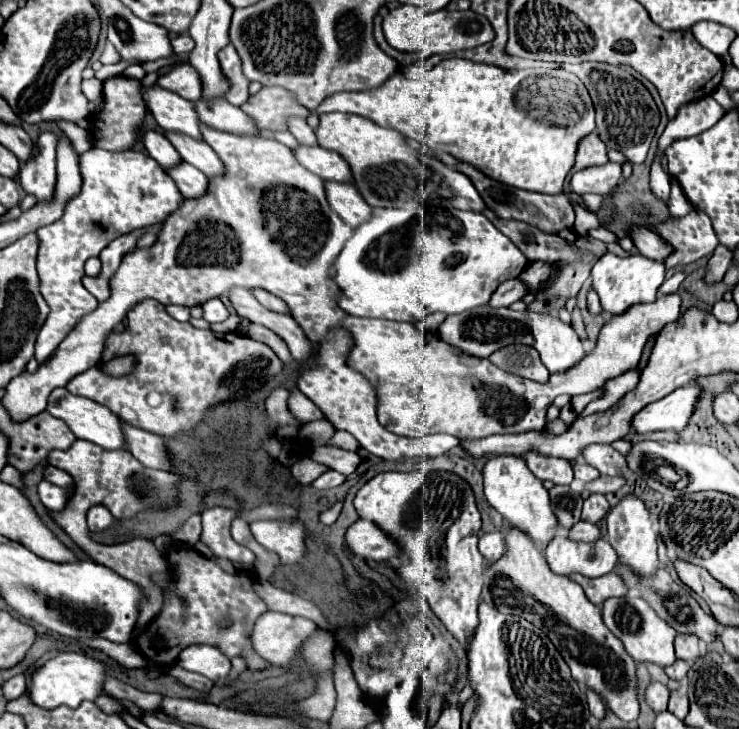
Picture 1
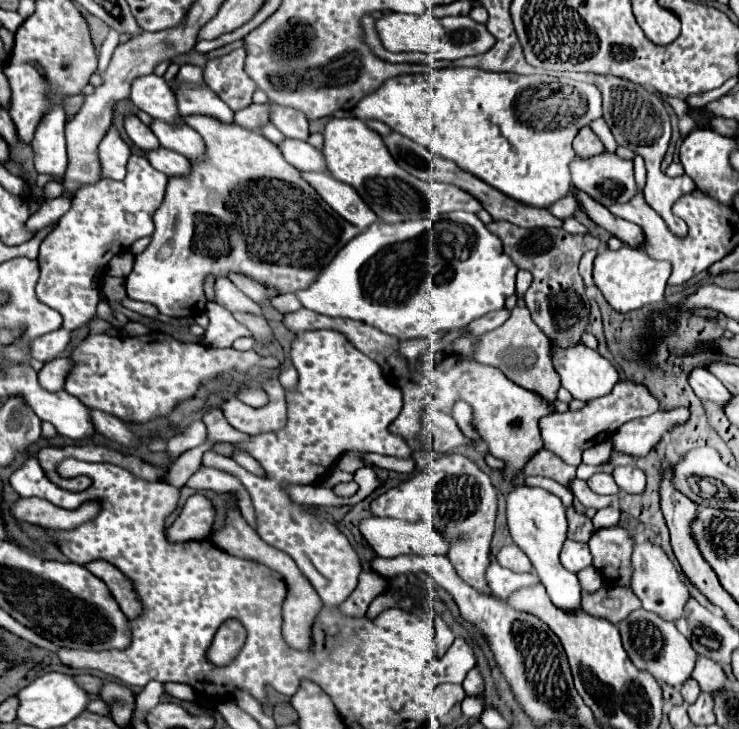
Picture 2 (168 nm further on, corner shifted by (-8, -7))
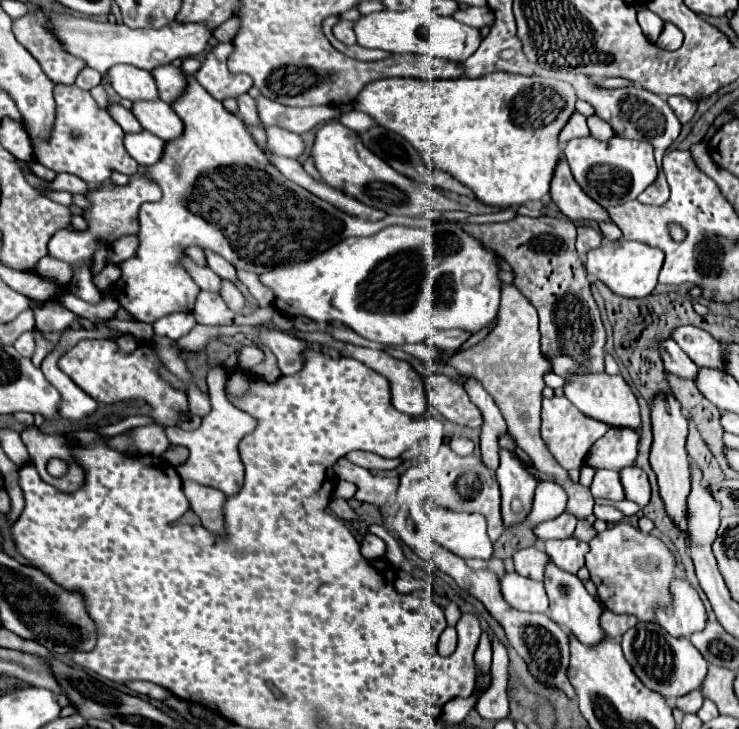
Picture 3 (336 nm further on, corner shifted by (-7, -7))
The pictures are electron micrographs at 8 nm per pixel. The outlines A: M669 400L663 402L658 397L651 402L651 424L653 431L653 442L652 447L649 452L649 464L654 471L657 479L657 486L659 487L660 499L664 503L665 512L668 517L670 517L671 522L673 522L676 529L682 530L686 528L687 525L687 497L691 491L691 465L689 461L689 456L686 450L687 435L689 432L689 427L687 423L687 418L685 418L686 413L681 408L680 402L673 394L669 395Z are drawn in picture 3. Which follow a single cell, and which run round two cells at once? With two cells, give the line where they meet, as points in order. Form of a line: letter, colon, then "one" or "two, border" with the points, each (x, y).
A: one

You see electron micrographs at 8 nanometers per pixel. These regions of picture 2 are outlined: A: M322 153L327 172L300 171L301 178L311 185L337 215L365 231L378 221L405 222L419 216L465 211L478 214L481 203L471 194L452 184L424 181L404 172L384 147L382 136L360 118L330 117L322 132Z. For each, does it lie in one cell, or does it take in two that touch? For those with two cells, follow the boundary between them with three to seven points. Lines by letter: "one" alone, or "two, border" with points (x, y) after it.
A: two, border (326, 172), (340, 182), (350, 185), (380, 220)

